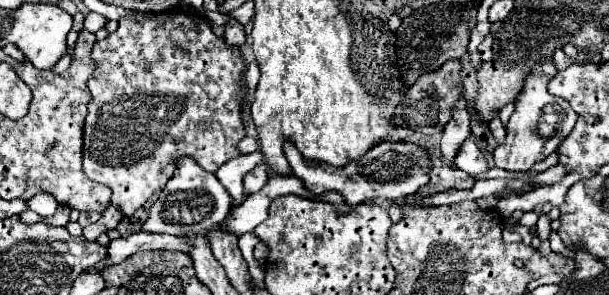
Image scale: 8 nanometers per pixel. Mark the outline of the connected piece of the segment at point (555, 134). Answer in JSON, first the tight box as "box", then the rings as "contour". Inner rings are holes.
{"box":[494,58,576,174],"contour":[[[550,58],[550,60],[542,60],[542,64],[538,64],[538,68],[534,68],[534,72],[526,78],[526,84],[516,102],[516,110],[508,120],[504,144],[500,144],[494,150],[494,164],[498,168],[504,168],[512,174],[524,174],[534,164],[542,162],[550,152],[554,152],[562,144],[562,140],[572,132],[576,124],[576,112],[570,108],[570,104],[564,98],[552,96],[546,90],[546,84],[554,74],[556,68]]]}

